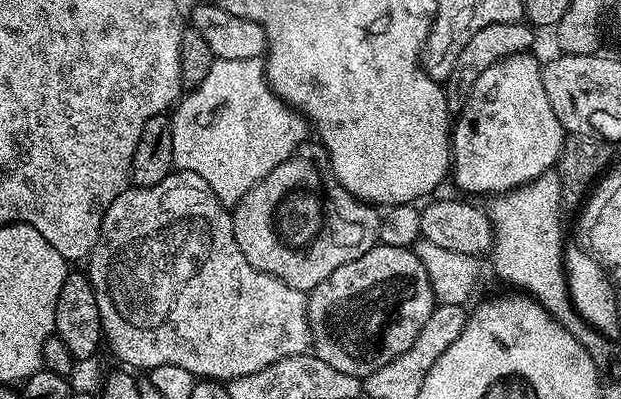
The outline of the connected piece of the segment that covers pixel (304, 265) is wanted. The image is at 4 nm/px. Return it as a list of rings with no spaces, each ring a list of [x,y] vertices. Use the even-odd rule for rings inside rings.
[[[306,141],[293,150],[293,155],[287,157],[283,165],[275,165],[263,181],[256,183],[235,204],[231,214],[235,241],[243,257],[247,257],[255,269],[308,293],[331,277],[339,265],[347,265],[347,261],[355,261],[355,257],[363,257],[363,253],[378,246],[382,216],[377,211],[376,206],[357,199],[337,180],[329,155],[320,142]]]

